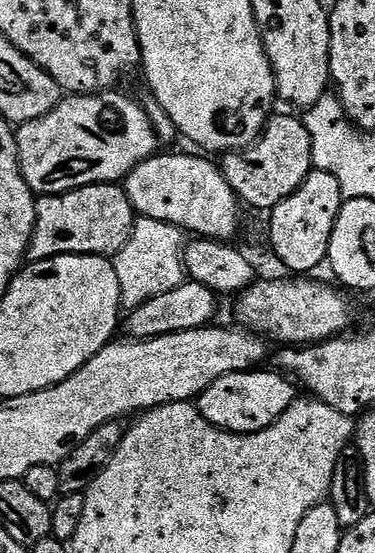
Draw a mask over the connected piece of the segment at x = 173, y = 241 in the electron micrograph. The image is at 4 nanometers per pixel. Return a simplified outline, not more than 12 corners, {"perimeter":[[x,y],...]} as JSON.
{"perimeter":[[141,217],[112,259],[123,308],[187,282],[182,229]]}

